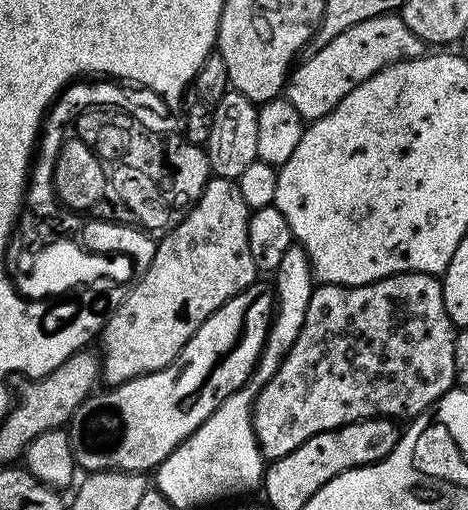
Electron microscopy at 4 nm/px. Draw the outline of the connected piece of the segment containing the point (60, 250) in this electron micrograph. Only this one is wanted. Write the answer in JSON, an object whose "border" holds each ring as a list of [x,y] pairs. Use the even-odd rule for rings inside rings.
{"border":[[[58,238],[56,242],[45,245],[37,255],[32,256],[31,271],[21,275],[16,281],[20,294],[25,298],[44,300],[46,297],[57,297],[62,293],[72,292],[69,290],[79,286],[80,283],[93,283],[96,279],[110,279],[113,283],[128,284],[134,278],[133,262],[127,256],[97,254],[89,251],[80,242],[72,243],[65,238]],[[60,291],[65,292],[60,293]]]}

